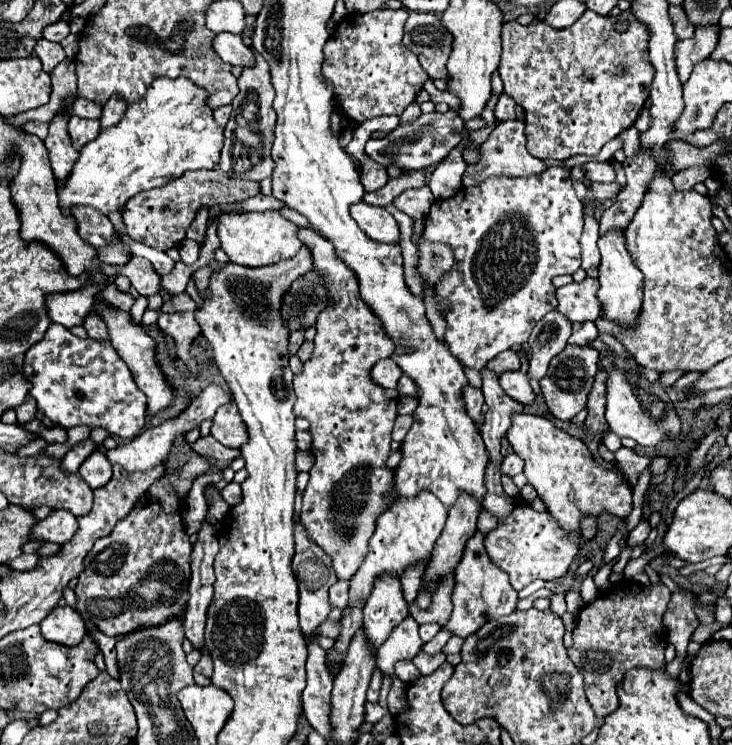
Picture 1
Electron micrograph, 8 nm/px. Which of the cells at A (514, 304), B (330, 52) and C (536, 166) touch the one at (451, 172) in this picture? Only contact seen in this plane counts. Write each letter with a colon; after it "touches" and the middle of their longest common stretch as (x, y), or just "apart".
A: touches (449, 197)
B: apart
C: touches (463, 174)

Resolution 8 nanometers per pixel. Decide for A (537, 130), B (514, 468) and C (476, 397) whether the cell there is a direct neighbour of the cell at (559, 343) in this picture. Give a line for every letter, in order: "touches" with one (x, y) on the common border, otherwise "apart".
A: apart
B: apart
C: apart

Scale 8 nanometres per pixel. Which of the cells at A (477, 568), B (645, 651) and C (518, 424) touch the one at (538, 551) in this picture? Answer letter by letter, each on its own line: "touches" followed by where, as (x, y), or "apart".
A: touches (497, 565)
B: apart
C: touches (561, 527)

